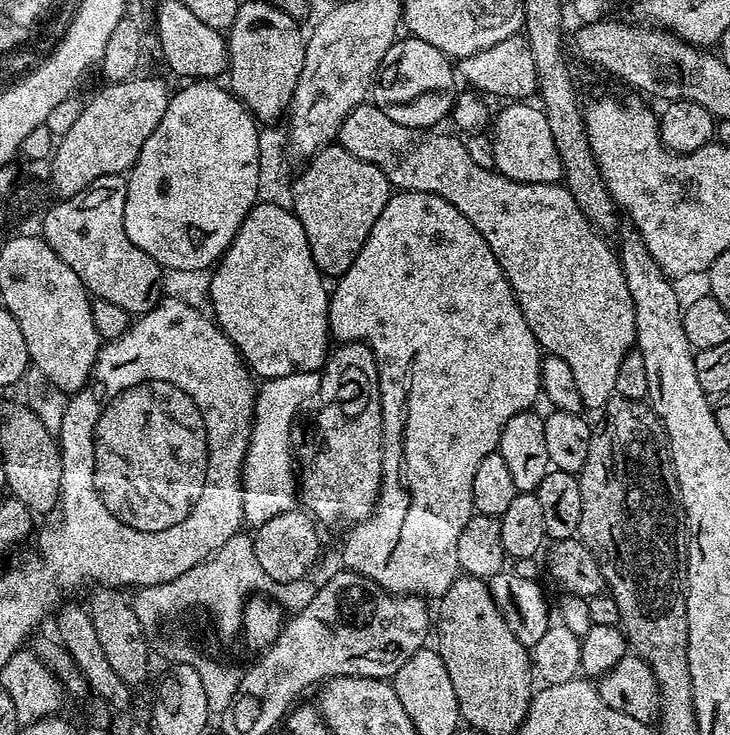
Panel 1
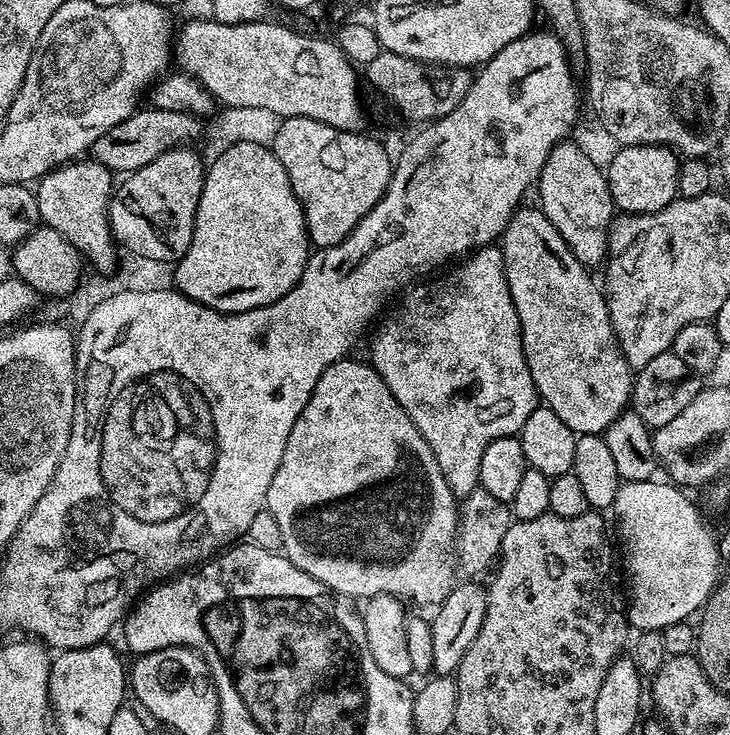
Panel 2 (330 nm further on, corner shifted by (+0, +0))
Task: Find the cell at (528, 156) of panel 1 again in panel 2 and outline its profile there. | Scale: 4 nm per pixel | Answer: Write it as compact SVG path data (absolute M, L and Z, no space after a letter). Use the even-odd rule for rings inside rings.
M572 143L558 144L550 150L550 154L546 158L546 166L542 166L540 171L538 207L541 212L546 214L546 218L550 218L550 222L554 222L554 230L558 230L558 234L562 234L562 238L566 242L566 246L570 246L574 258L578 258L578 262L582 262L585 268L592 270L595 269L595 264L600 266L605 263L608 254L608 230L612 227L614 219L614 205L608 189L605 169L601 165L599 168L578 145Z

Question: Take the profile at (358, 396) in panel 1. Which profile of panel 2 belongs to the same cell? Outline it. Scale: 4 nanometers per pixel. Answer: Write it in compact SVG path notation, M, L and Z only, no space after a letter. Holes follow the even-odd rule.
M345 358L331 364L318 378L318 386L314 386L314 394L310 394L310 402L306 402L306 410L298 414L298 422L294 422L294 430L290 430L290 438L286 438L286 454L282 454L282 462L278 462L278 470L274 470L274 482L270 482L266 511L274 514L278 527L282 530L283 555L287 556L298 570L306 570L310 578L318 578L318 582L326 585L331 592L339 596L395 596L401 602L413 600L416 604L432 604L439 606L451 594L458 583L458 529L460 513L458 497L450 490L442 470L438 466L438 458L434 458L434 450L422 438L418 426L410 422L406 410L390 394L386 382L382 382L379 374L372 369L371 363Z

